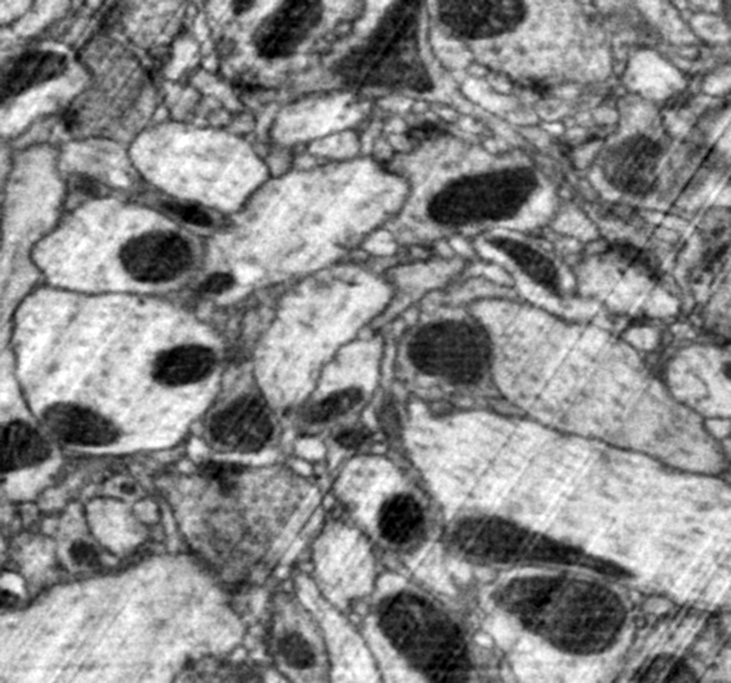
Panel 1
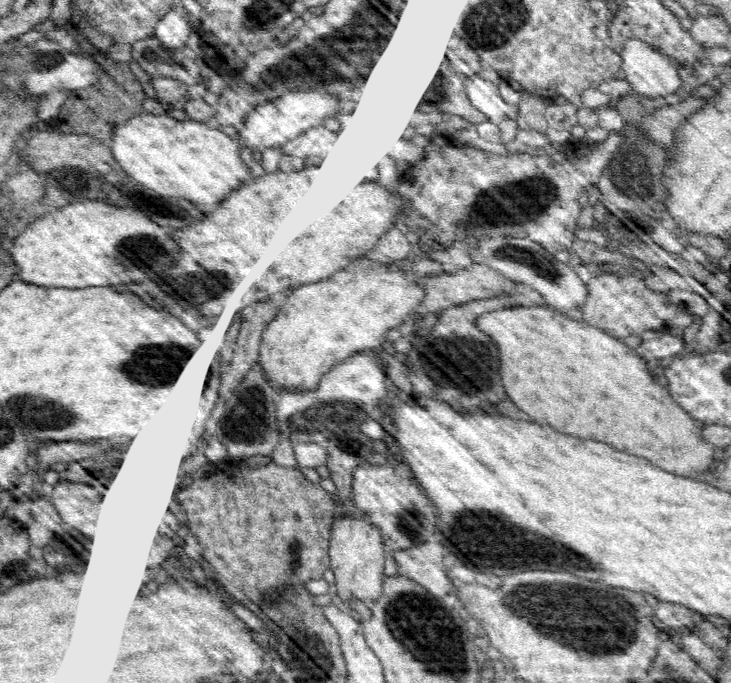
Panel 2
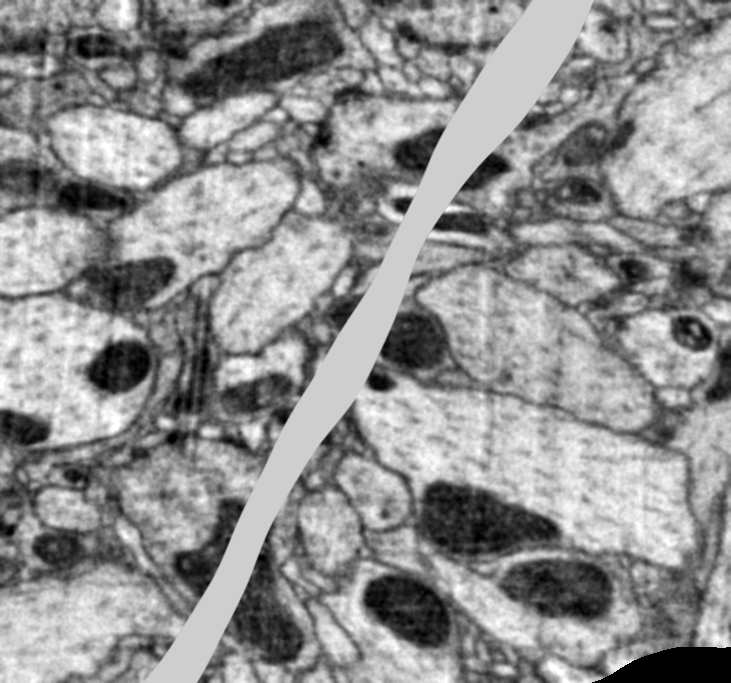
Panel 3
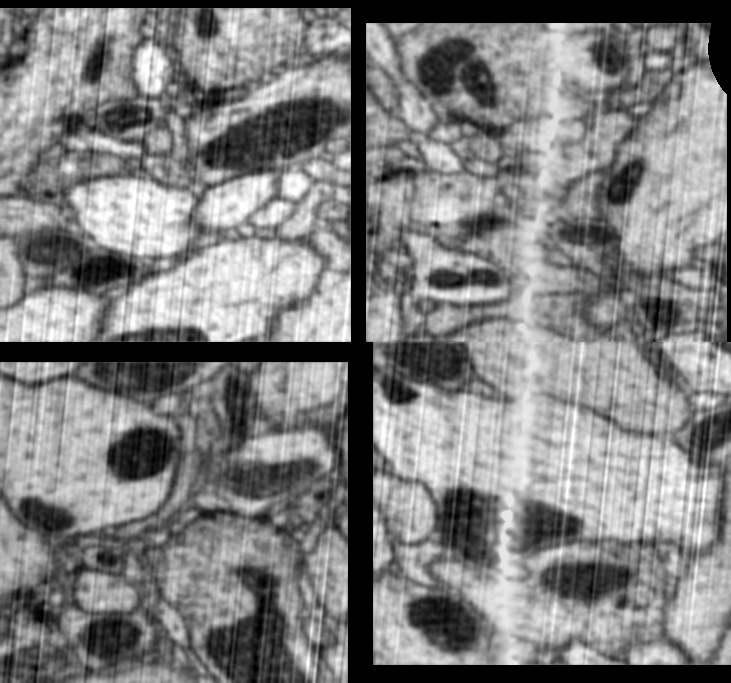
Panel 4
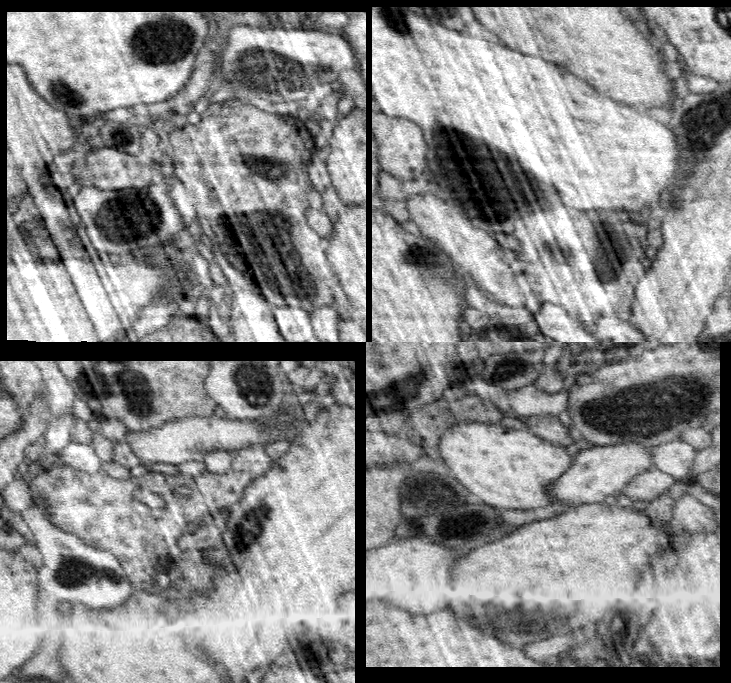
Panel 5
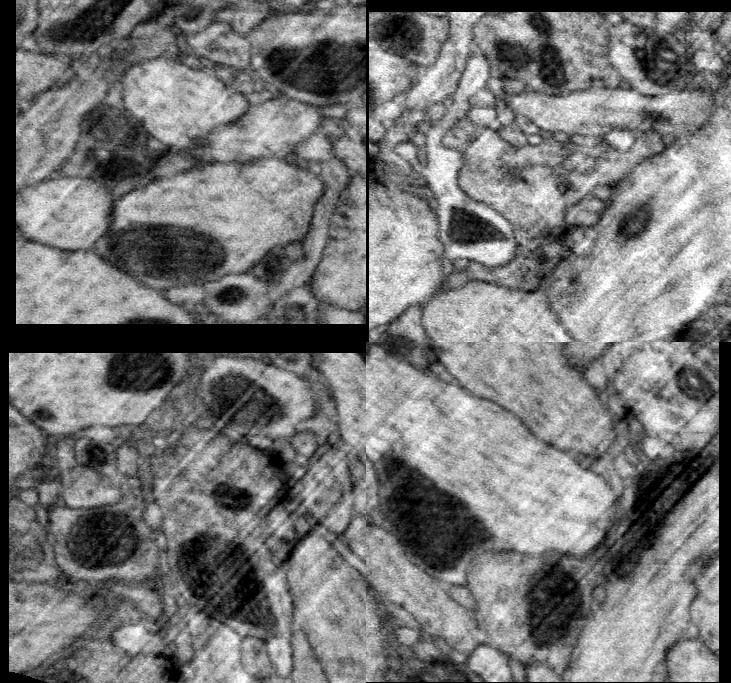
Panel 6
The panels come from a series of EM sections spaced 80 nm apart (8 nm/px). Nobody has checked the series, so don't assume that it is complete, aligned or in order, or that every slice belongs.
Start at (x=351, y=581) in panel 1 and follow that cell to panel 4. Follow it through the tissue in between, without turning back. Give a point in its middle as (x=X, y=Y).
(x=340, y=583)

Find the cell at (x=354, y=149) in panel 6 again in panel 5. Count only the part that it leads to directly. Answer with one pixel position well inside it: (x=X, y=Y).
(x=694, y=517)

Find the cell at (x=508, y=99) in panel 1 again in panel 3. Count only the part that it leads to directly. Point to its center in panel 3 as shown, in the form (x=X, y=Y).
(x=382, y=41)

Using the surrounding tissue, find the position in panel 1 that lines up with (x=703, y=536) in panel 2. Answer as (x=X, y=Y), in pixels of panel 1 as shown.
(x=689, y=529)

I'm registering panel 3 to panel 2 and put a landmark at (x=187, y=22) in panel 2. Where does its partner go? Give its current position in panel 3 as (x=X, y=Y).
(x=129, y=12)

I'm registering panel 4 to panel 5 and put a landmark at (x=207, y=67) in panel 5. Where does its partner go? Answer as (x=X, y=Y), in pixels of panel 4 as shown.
(x=181, y=482)

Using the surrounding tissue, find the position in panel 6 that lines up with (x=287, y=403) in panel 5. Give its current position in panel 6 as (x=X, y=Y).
(x=695, y=83)

